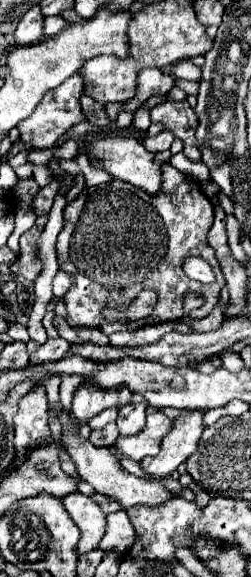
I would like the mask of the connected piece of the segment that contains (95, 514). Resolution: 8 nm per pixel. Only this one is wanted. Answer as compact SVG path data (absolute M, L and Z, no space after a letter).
M72 492L62 498L62 504L82 532L78 548L96 548L100 538L106 534L106 514L102 508L90 496L80 492Z

